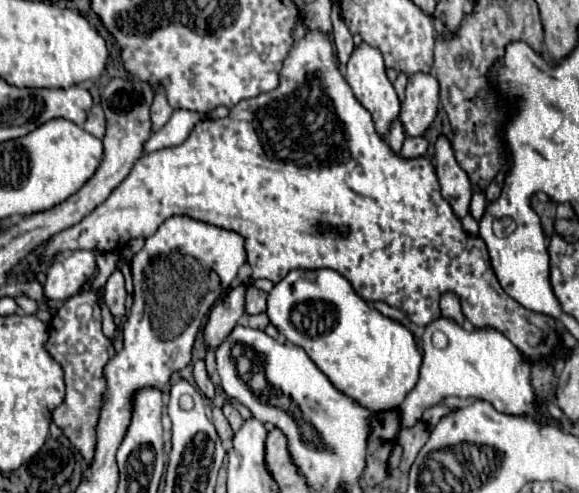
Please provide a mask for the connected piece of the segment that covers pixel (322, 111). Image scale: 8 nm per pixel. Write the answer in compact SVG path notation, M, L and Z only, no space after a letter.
M308 32L300 42L296 42L296 46L292 48L292 52L288 54L288 58L284 60L284 66L280 70L280 84L278 88L274 88L272 92L264 92L258 94L256 98L248 98L242 100L240 104L236 104L230 114L222 120L212 120L206 118L200 124L194 126L194 130L190 132L190 136L178 144L178 146L170 146L170 148L162 148L158 152L150 152L144 154L132 168L132 172L112 190L112 194L100 204L96 206L88 216L84 216L78 224L54 234L48 242L44 242L36 254L38 260L48 262L52 260L56 254L60 252L68 252L68 250L94 250L94 252L118 252L124 248L126 242L134 240L134 238L148 238L156 232L156 228L170 216L188 216L206 224L214 224L226 230L234 230L240 236L244 236L246 240L246 254L248 254L248 264L252 268L252 278L268 278L274 284L278 284L290 270L316 270L316 268L332 268L336 272L340 272L356 290L358 296L362 296L366 302L374 304L378 300L400 308L406 312L406 316L410 318L412 324L416 324L418 328L428 326L430 322L440 318L440 308L438 302L442 298L442 294L446 292L454 292L460 298L460 306L462 306L462 314L476 326L476 328L494 328L498 332L502 332L520 352L526 360L530 362L542 362L542 360L550 360L558 346L560 346L560 338L556 332L556 320L552 316L546 314L538 314L532 312L528 308L524 308L522 304L518 304L516 300L512 300L502 286L496 280L496 274L490 266L490 256L486 250L486 244L480 236L472 236L468 232L464 232L460 218L456 218L456 214L452 212L452 206L448 204L446 198L442 198L440 194L440 184L436 178L436 170L430 164L430 160L426 156L418 156L418 158L402 158L400 154L392 152L386 136L378 134L372 122L372 114L356 100L356 96L352 94L348 82L344 80L344 76L340 74L338 66L336 66L336 56L334 56L334 48L330 44L330 40L320 34L320 32Z

